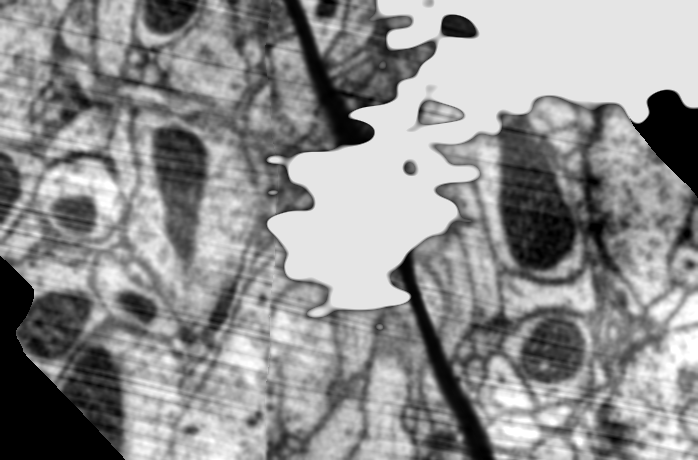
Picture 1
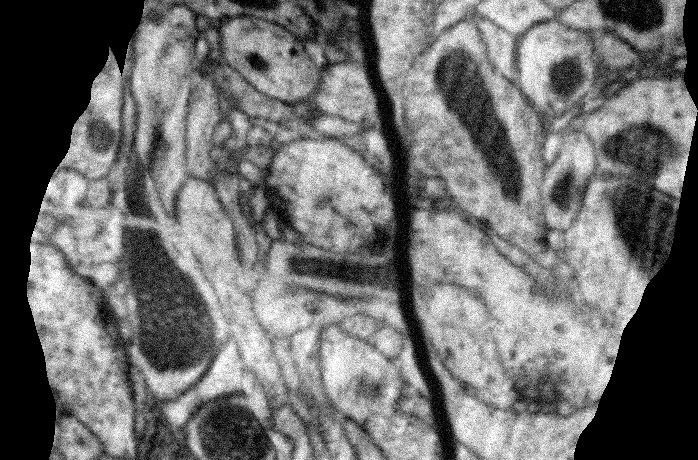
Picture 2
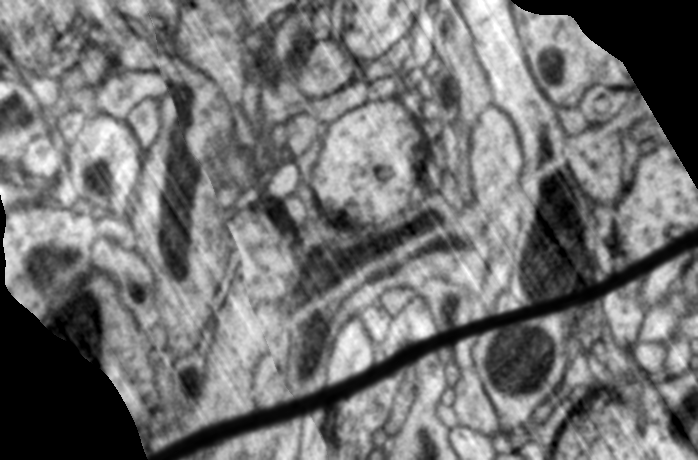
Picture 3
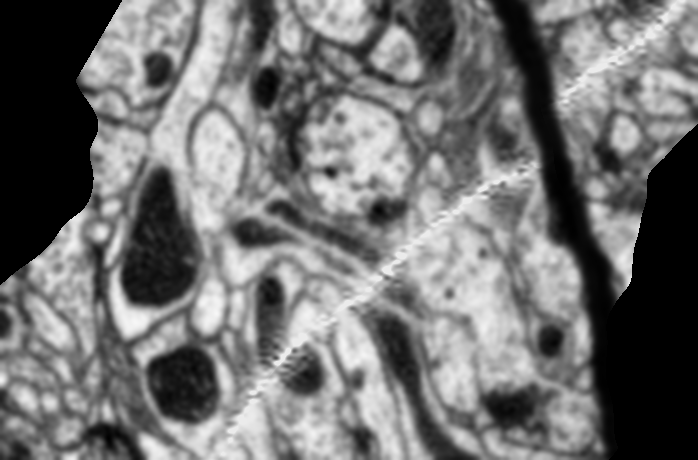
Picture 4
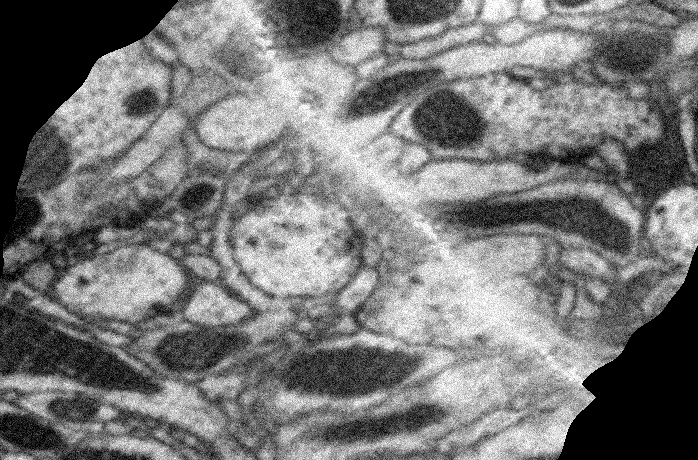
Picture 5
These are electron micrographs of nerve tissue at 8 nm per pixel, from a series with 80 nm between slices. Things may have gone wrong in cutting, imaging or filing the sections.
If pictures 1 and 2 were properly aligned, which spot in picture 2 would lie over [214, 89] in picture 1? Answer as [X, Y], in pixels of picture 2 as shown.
[387, 40]

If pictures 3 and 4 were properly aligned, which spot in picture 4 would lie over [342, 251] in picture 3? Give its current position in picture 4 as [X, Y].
[380, 244]

